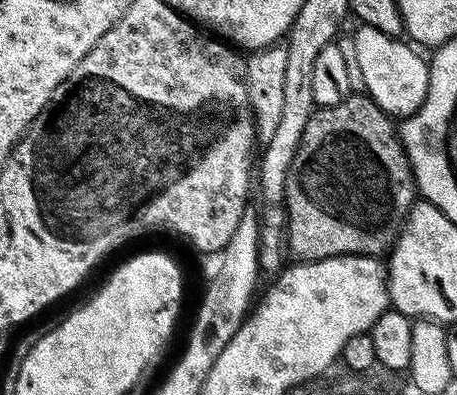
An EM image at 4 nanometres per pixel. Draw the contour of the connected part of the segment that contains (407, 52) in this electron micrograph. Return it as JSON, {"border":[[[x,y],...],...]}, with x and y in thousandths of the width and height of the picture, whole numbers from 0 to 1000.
{"border":[[[790,63],[783,71],[768,91],[777,109],[779,152],[786,154],[796,192],[796,238],[816,251],[821,266],[829,266],[829,276],[838,276],[856,296],[906,291],[930,263],[934,246],[939,165],[932,142],[921,142],[923,132],[884,96],[829,84],[829,73],[818,68]]]}

